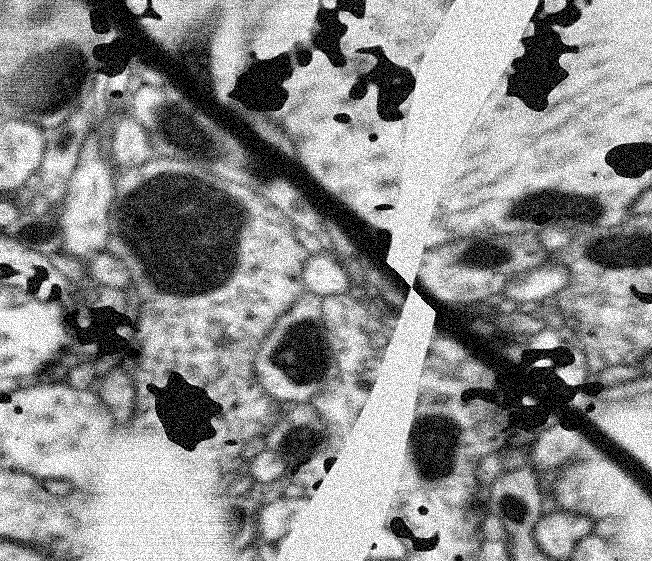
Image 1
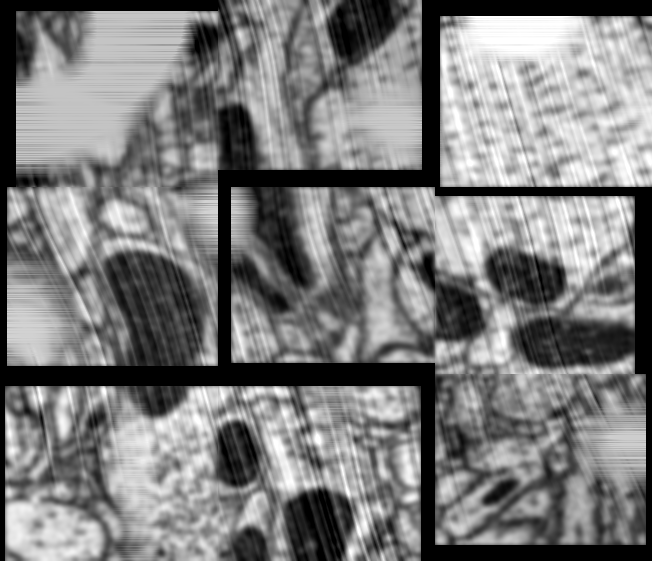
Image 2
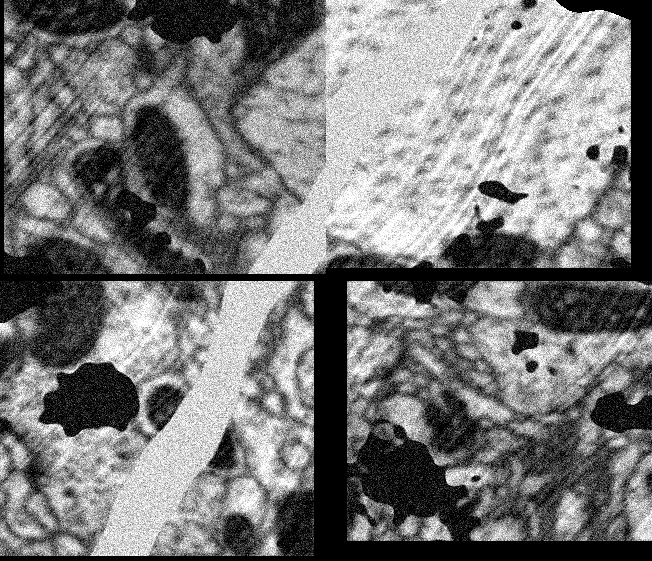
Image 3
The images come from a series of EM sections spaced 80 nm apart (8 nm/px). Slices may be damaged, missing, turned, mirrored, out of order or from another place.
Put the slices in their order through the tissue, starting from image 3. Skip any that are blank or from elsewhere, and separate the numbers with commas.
3, 2, 1

